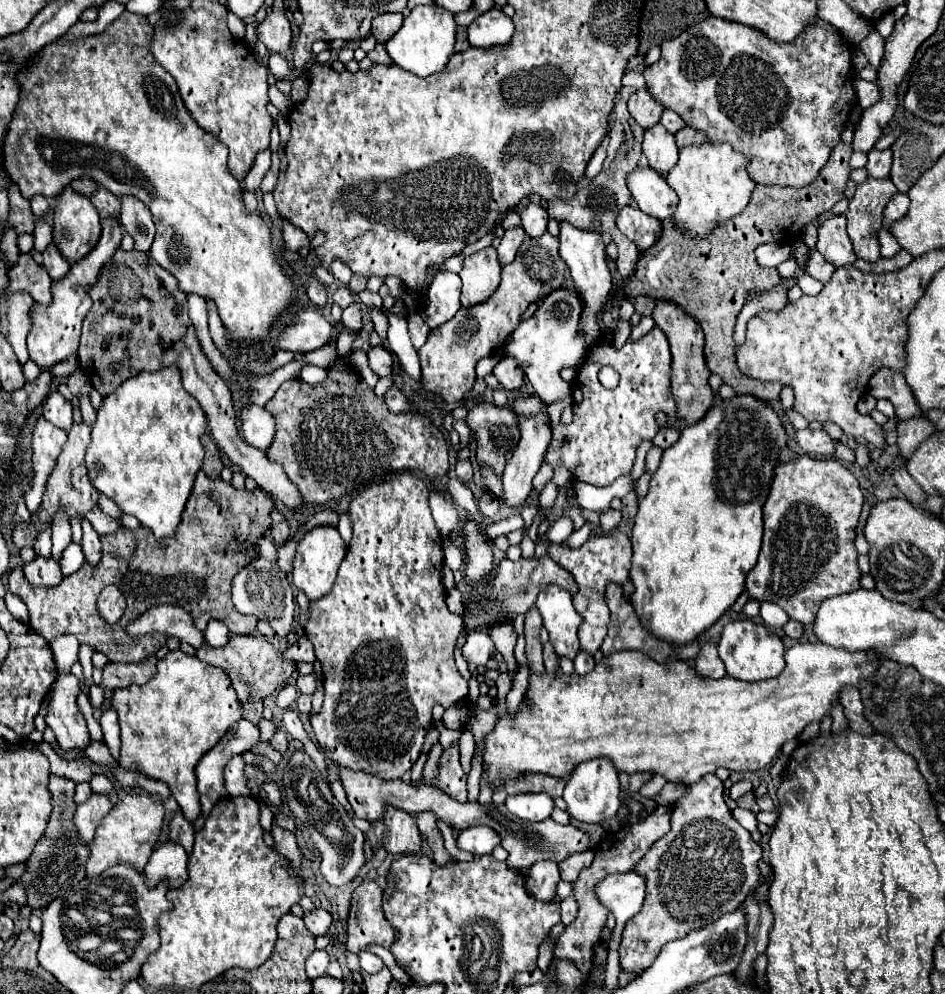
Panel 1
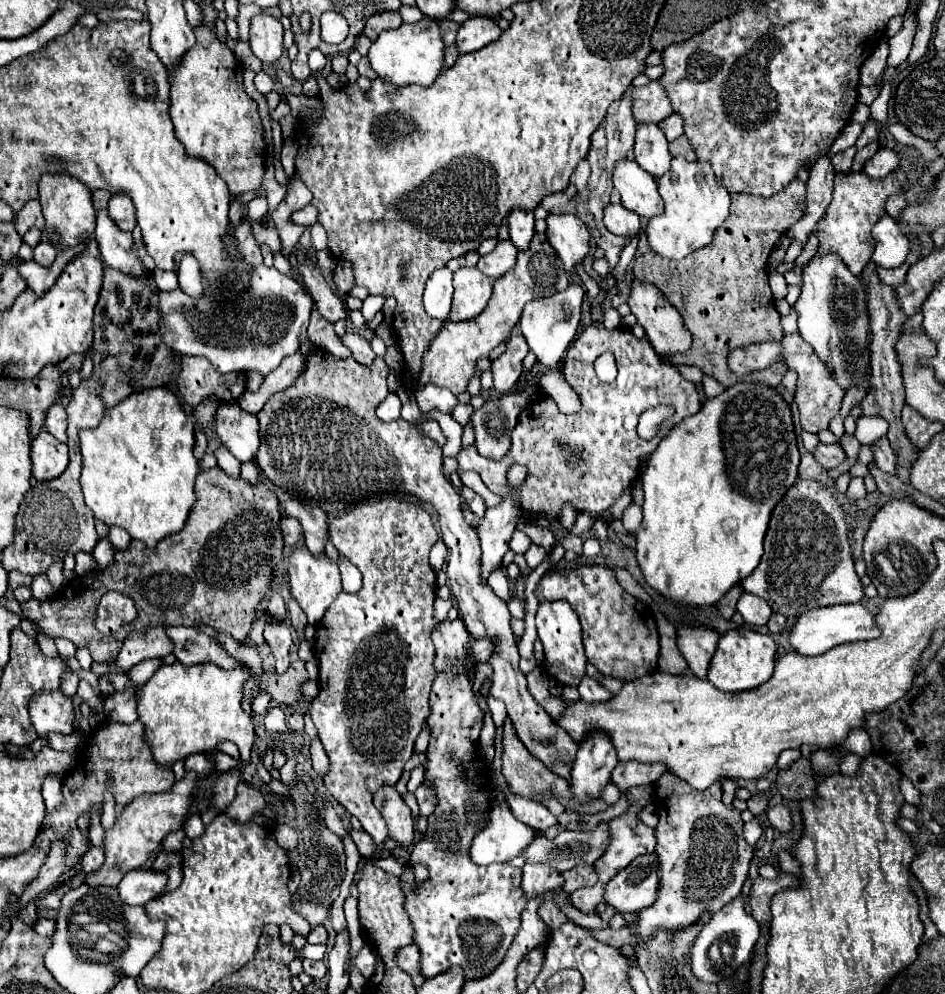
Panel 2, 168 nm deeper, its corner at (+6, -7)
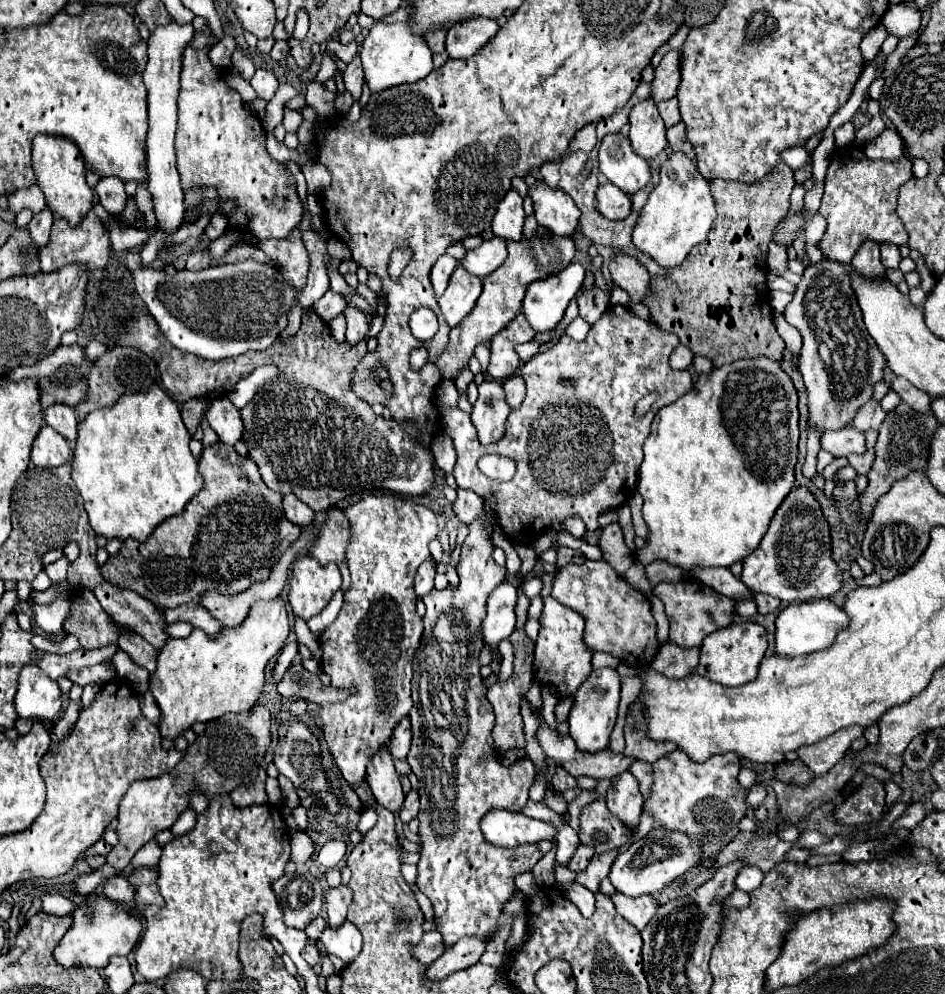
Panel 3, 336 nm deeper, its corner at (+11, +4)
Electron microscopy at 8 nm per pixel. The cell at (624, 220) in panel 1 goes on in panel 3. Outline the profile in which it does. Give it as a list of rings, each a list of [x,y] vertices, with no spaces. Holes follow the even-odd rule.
[[[604,183],[604,185],[598,187],[596,201],[598,201],[598,211],[606,219],[614,219],[614,221],[616,219],[626,219],[632,211],[630,197],[612,183]]]

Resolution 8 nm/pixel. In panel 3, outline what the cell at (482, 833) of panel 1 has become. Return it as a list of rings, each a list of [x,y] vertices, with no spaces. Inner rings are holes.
[[[492,809],[482,819],[484,837],[500,847],[516,847],[522,843],[552,841],[556,837],[556,825],[548,821],[536,821],[522,813]]]

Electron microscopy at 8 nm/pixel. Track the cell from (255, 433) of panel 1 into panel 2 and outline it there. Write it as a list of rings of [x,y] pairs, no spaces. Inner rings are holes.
[[[225,402],[215,414],[217,436],[225,448],[241,462],[253,462],[259,440],[257,416],[245,412],[237,402]]]

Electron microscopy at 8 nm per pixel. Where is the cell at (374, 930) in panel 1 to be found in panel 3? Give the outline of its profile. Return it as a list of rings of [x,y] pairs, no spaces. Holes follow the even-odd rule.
[[[426,931],[422,941],[414,947],[414,957],[422,965],[432,965],[444,951],[446,951],[446,945],[442,935],[438,931]]]

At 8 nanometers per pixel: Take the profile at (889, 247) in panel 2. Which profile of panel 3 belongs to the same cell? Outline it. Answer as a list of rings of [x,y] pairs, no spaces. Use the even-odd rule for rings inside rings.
[[[880,243],[880,251],[882,251],[884,269],[898,269],[898,263],[902,259],[898,247],[892,245],[892,243]]]

